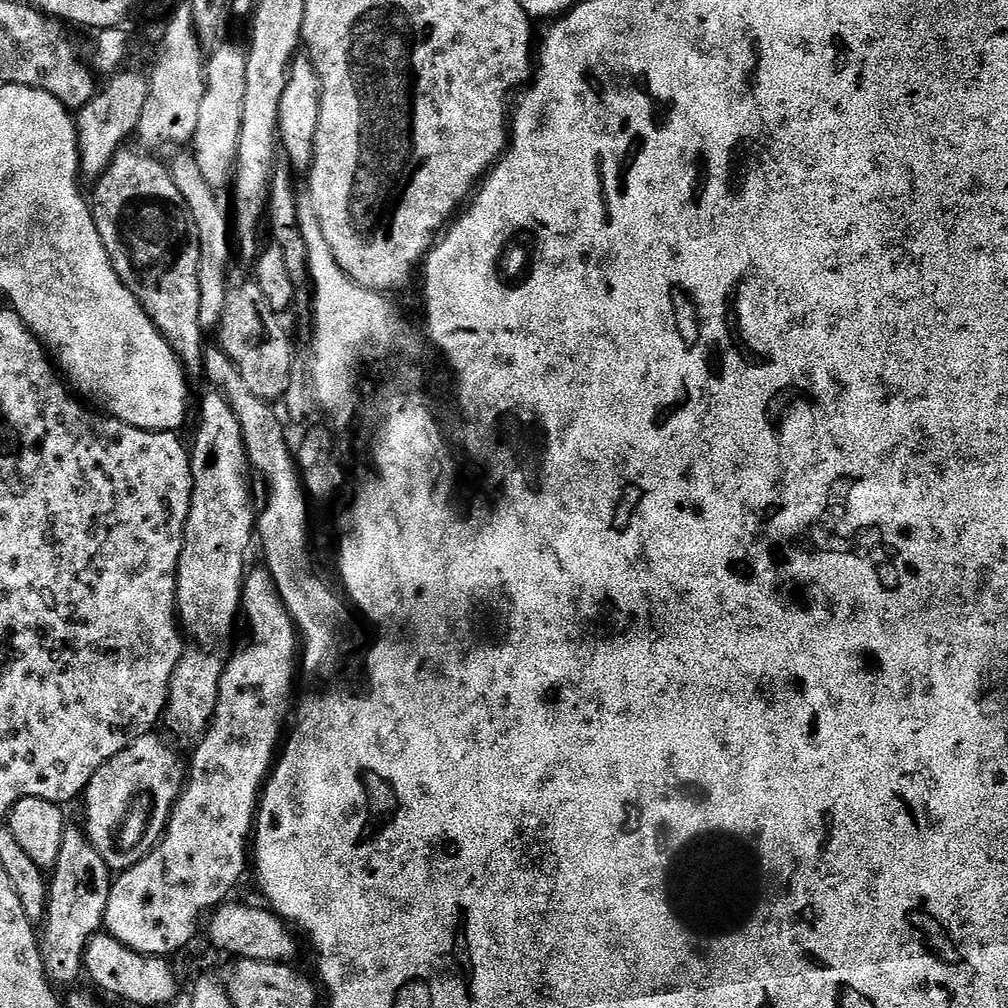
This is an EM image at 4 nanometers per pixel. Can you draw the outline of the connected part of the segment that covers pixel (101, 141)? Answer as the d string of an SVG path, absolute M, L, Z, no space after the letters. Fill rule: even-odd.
M120 70L111 75L104 85L92 97L90 102L76 114L76 135L79 146L81 179L89 184L95 183L112 164L113 158L121 148L135 135L142 109L148 93L147 77L138 72Z

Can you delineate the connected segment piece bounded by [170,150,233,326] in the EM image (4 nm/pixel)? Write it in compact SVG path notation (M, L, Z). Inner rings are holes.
M180 150L173 160L170 160L170 171L174 180L174 186L178 186L178 194L182 194L184 206L188 209L192 226L196 234L196 241L200 247L200 261L198 262L198 286L202 290L202 310L200 320L205 326L219 325L222 314L226 310L226 298L230 287L228 280L228 263L232 260L232 240L230 235L230 216L224 213L220 205L217 193L202 178L202 172L198 168L193 153L188 150Z

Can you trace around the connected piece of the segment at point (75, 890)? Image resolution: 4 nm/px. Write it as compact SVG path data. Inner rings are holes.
M68 826L64 829L56 866L51 869L47 881L48 911L44 913L42 921L44 929L41 927L38 932L40 953L48 980L60 990L71 989L75 985L72 983L84 972L84 954L90 938L97 936L104 928L106 902L110 902L114 879L114 873L102 854L94 850L87 835L77 828Z

